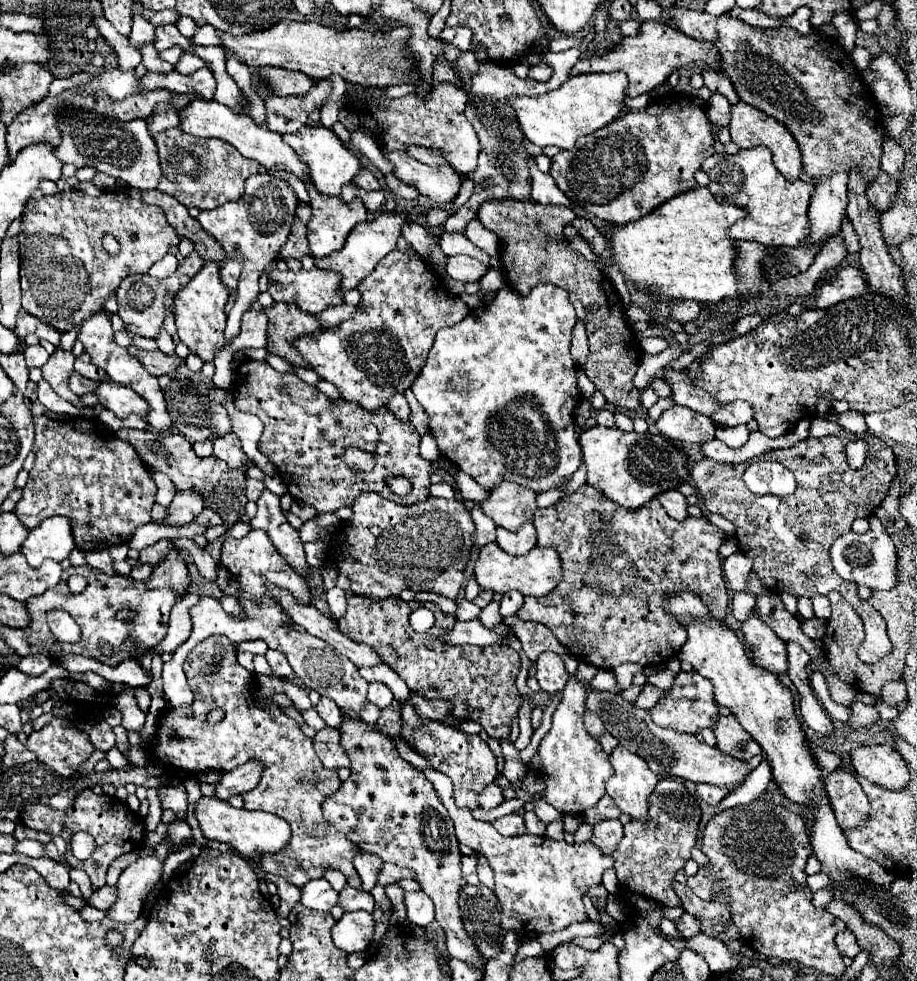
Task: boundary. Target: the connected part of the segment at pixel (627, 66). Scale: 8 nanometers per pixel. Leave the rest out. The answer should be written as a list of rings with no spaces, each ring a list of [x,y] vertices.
[[[645,21],[645,23],[641,23],[637,35],[623,37],[623,41],[619,41],[611,51],[601,53],[601,55],[591,55],[587,59],[577,61],[575,67],[571,69],[571,75],[593,73],[593,71],[605,71],[605,73],[607,71],[623,71],[629,79],[627,91],[625,91],[627,97],[639,97],[643,93],[653,91],[663,81],[667,81],[669,73],[673,69],[681,71],[685,67],[685,71],[691,71],[691,69],[697,69],[697,63],[707,63],[711,69],[721,71],[719,53],[715,51],[715,45],[695,41],[695,39],[671,29],[665,23]]]

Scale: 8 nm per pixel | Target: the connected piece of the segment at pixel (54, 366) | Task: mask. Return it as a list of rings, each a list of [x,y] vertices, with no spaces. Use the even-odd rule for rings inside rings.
[[[57,349],[51,355],[51,359],[45,363],[45,367],[41,369],[43,371],[43,379],[57,391],[57,395],[61,395],[63,399],[71,401],[75,407],[79,407],[85,417],[95,417],[93,415],[93,407],[81,405],[79,397],[75,393],[71,393],[71,389],[67,387],[67,379],[69,379],[69,375],[73,371],[73,361],[75,361],[73,353],[65,353],[65,351]]]

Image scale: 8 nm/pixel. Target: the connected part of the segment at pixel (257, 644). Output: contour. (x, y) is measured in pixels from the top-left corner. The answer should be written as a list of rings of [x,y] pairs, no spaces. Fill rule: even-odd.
[[[245,641],[245,643],[239,643],[235,649],[235,653],[241,653],[241,651],[249,651],[253,655],[265,655],[267,645],[261,641]]]

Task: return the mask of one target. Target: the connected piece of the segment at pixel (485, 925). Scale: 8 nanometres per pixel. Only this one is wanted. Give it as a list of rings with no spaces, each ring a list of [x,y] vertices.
[[[463,885],[459,907],[465,931],[479,947],[479,951],[487,959],[499,955],[503,929],[501,929],[501,907],[493,889],[485,885]]]

